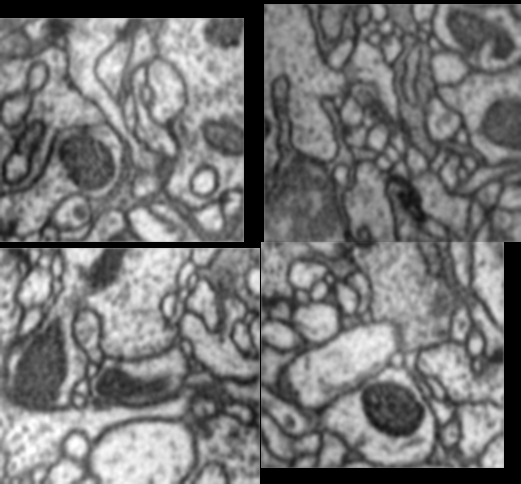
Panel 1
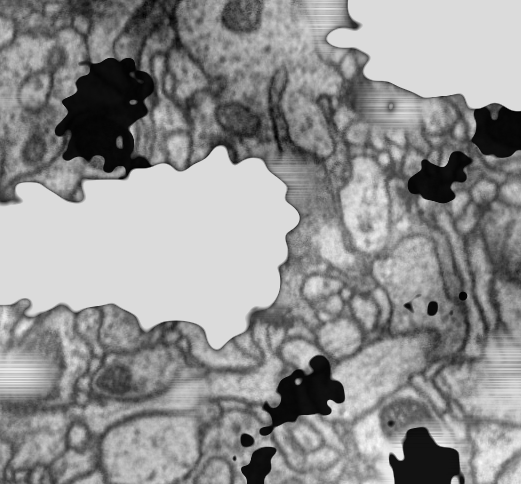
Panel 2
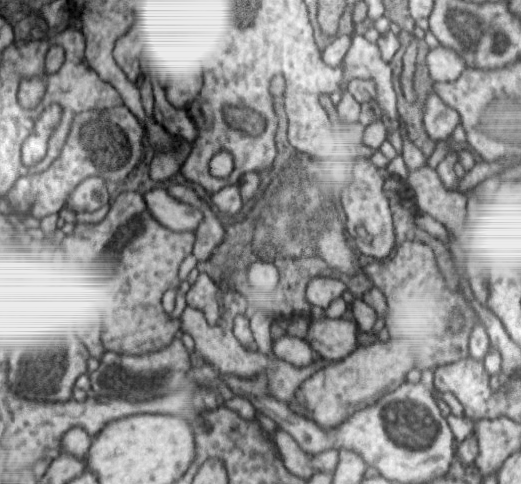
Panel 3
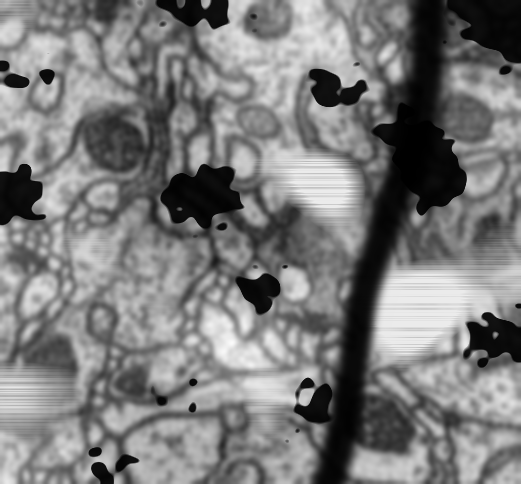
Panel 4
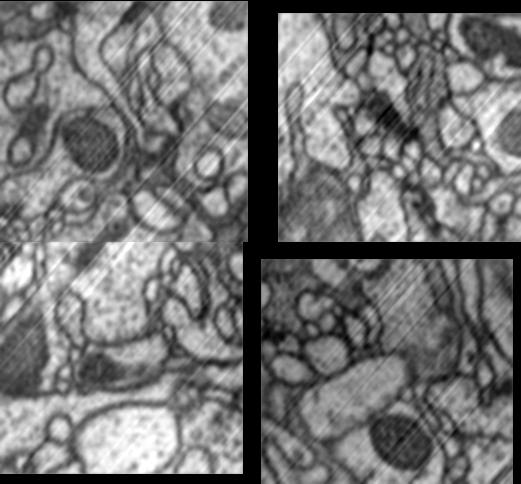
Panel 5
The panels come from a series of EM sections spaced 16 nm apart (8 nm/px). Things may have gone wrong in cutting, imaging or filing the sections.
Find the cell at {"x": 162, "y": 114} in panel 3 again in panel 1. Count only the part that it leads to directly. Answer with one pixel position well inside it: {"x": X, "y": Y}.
{"x": 157, "y": 138}

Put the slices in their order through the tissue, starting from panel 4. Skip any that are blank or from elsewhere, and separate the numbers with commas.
4, 2, 5, 1, 3

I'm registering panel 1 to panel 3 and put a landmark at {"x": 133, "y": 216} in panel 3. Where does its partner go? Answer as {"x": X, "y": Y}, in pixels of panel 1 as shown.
{"x": 116, "y": 234}

